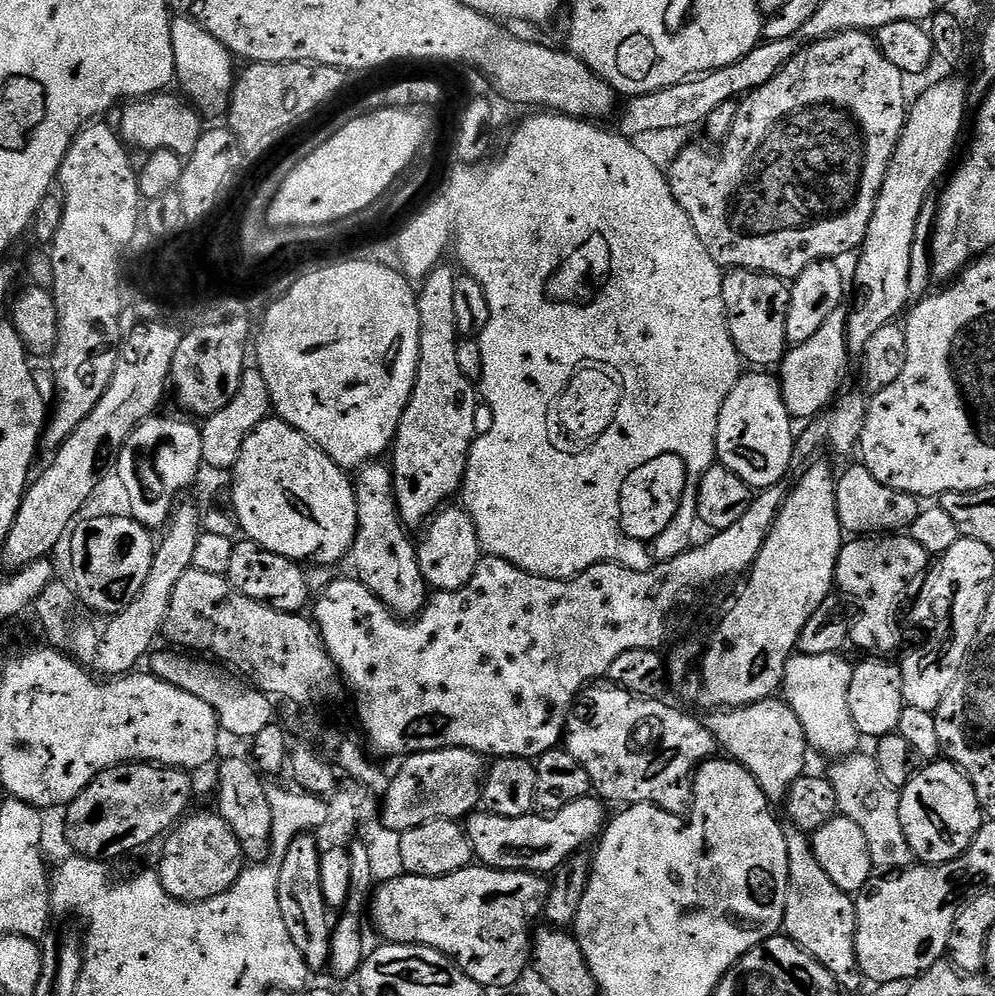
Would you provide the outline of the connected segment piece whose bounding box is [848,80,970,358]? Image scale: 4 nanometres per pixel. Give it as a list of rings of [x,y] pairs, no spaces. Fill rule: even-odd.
[[[940,80],[930,85],[917,100],[911,101],[904,129],[876,199],[866,238],[858,252],[856,301],[848,312],[848,350],[853,357],[863,357],[870,338],[909,307],[911,246],[918,216],[925,200],[929,199],[931,192],[928,191],[940,175],[941,178],[945,175],[948,163],[949,166],[953,163],[952,155],[964,128],[964,103],[968,98],[968,80]]]

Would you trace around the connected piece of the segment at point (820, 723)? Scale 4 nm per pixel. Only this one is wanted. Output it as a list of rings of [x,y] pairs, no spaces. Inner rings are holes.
[[[793,654],[786,662],[783,699],[798,714],[802,730],[813,753],[821,752],[831,758],[853,755],[862,743],[858,726],[850,718],[850,678],[853,665],[844,661],[840,654]]]

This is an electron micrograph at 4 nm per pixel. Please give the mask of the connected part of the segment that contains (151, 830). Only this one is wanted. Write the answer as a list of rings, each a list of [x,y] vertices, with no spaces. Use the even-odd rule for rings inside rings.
[[[147,762],[118,764],[115,768],[100,772],[88,783],[86,790],[82,790],[82,794],[67,805],[68,844],[72,847],[71,851],[77,856],[89,856],[91,860],[113,862],[127,852],[146,847],[151,840],[159,841],[193,807],[192,780],[188,776],[191,775],[183,768],[165,768]]]

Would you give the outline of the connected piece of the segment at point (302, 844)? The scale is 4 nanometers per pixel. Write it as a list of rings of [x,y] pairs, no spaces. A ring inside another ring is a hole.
[[[304,832],[294,842],[290,842],[290,850],[278,862],[278,906],[282,906],[282,922],[286,922],[286,930],[294,946],[298,946],[298,954],[306,962],[309,973],[325,971],[328,968],[330,942],[332,941],[333,921],[328,920],[330,905],[322,890],[320,874],[321,846],[317,837],[311,832]]]

